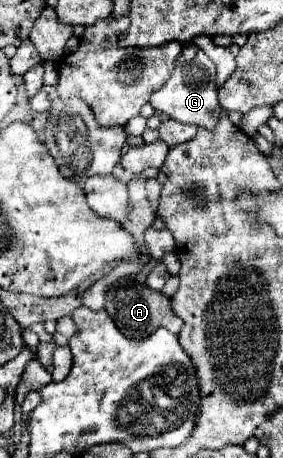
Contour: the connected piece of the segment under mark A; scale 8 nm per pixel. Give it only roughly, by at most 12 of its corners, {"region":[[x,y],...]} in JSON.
{"region":[[137,279],[111,285],[105,311],[133,339],[179,333],[169,297]]}

